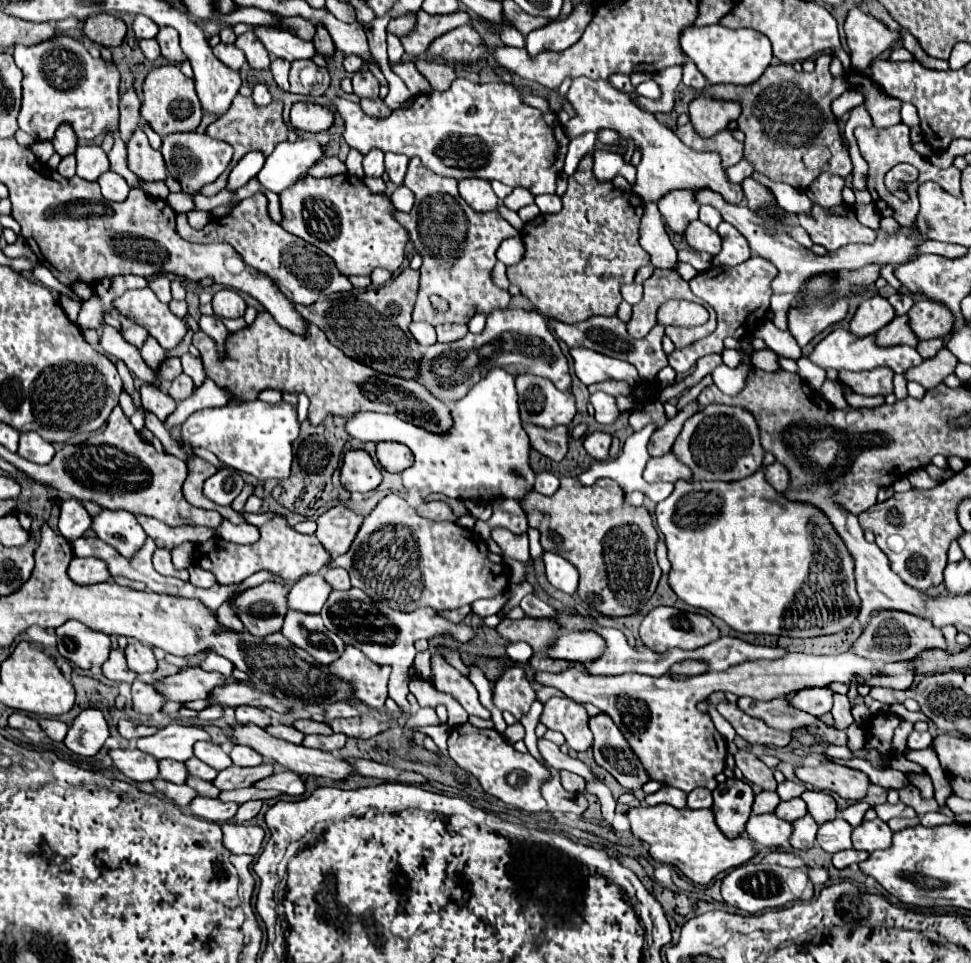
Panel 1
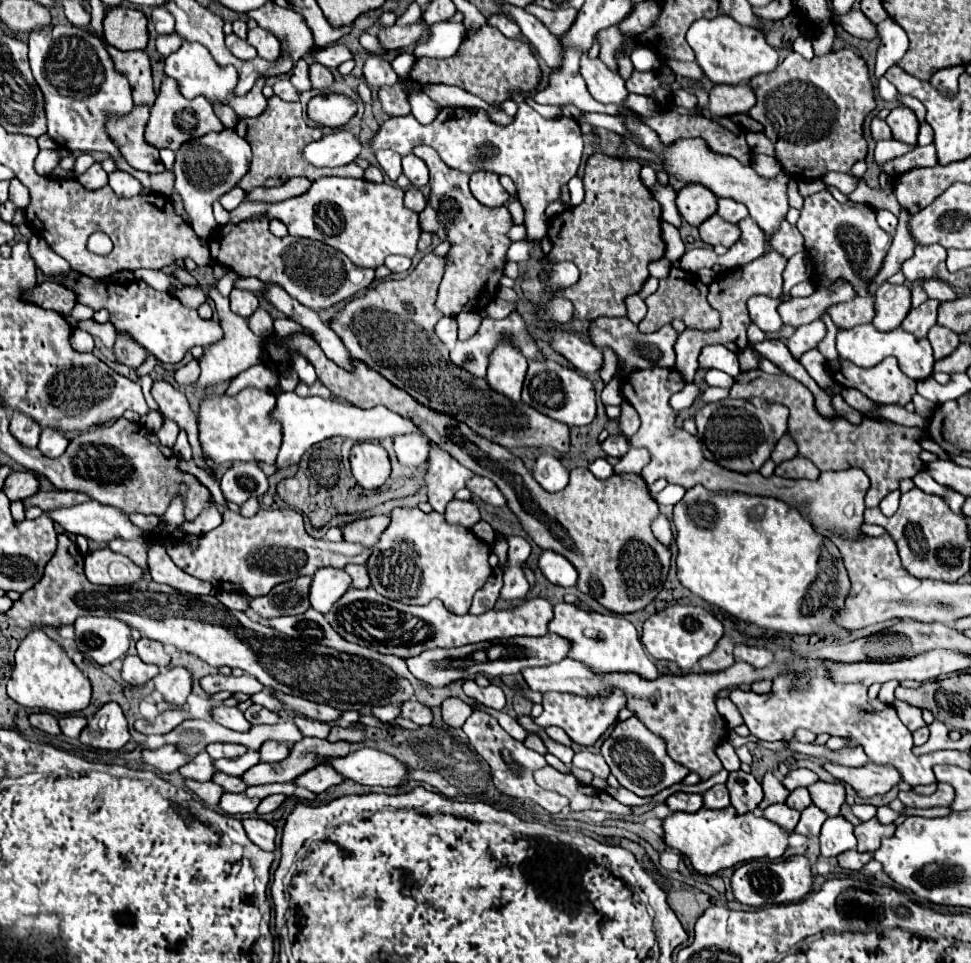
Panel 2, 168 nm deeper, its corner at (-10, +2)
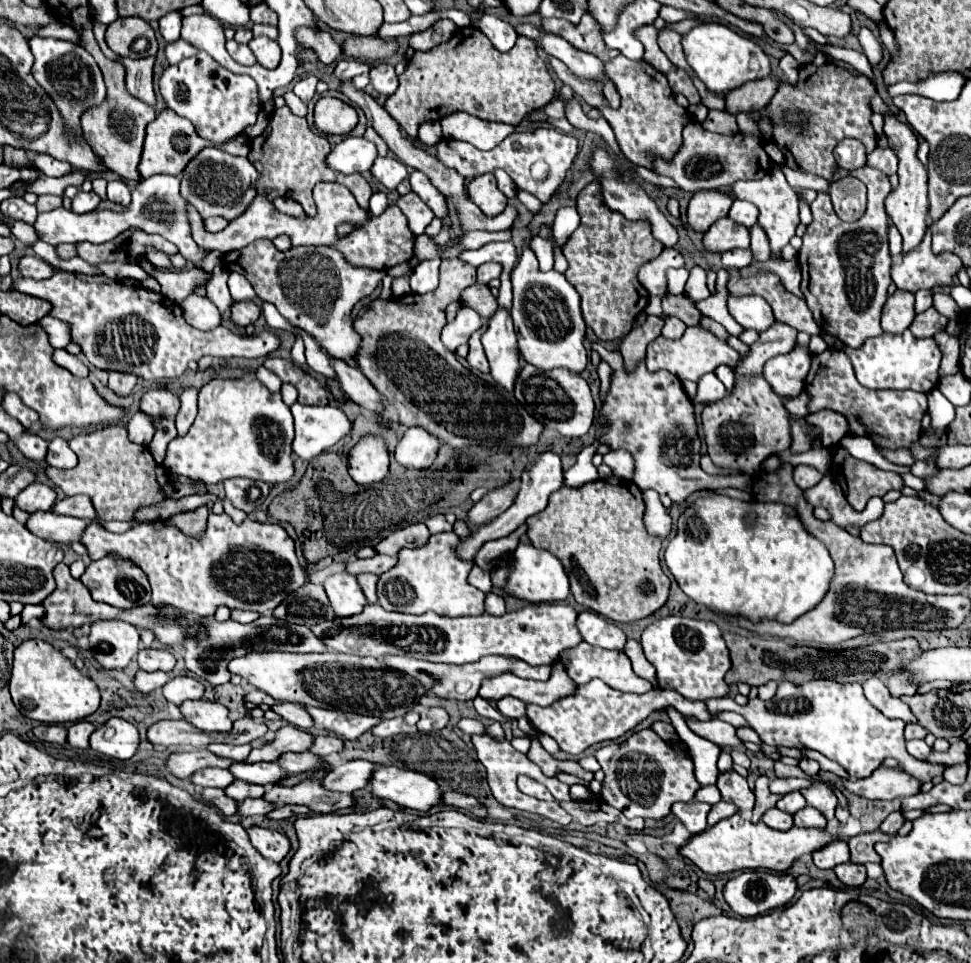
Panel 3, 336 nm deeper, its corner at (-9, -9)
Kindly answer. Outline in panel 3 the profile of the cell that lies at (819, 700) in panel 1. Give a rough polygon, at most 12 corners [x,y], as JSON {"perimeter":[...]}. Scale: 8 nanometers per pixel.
{"perimeter":[[778,683],[772,699],[734,711],[762,745],[810,747],[854,779],[884,757],[920,783],[948,765],[906,751],[860,683]]}

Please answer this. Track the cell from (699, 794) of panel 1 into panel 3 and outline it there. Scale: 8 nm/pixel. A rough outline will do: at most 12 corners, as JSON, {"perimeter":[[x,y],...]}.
{"perimeter":[[720,801],[708,813],[708,825],[732,817],[738,809]]}

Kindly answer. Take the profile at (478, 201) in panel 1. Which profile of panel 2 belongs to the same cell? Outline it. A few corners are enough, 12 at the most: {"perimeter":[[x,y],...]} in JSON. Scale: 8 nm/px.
{"perimeter":[[471,174],[471,192],[483,206],[509,200],[499,176]]}

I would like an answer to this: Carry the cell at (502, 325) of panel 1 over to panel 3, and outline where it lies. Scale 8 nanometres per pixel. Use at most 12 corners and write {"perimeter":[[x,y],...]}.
{"perimeter":[[486,323],[470,337],[468,365],[480,373],[488,373],[482,347]]}

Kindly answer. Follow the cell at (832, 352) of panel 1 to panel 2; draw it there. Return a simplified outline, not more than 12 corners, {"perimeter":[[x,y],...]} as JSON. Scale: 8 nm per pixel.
{"perimeter":[[873,324],[839,330],[837,352],[861,368],[895,356],[903,374],[933,374],[927,338],[901,326],[889,332]]}

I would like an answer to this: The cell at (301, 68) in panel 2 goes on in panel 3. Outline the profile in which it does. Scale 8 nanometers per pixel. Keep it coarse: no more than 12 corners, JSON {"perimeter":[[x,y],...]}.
{"perimeter":[[314,75],[300,79],[294,85],[296,93],[304,103],[316,93]]}

